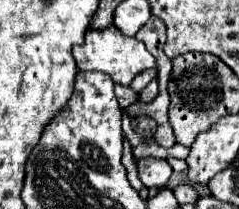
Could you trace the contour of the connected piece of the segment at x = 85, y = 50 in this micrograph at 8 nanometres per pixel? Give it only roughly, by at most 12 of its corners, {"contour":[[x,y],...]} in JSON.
{"contour":[[115,25],[87,29],[73,47],[79,69],[129,85],[155,67],[145,43]]}

